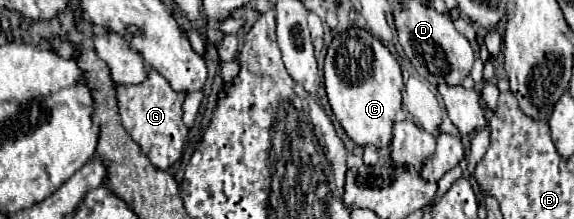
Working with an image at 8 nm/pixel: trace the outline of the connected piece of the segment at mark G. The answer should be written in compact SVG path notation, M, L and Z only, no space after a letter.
M147 70L147 78L141 84L115 86L115 92L123 128L141 146L141 152L151 160L155 168L167 170L175 160L179 160L189 134L189 128L183 124L185 94L175 92L169 82L155 70Z

